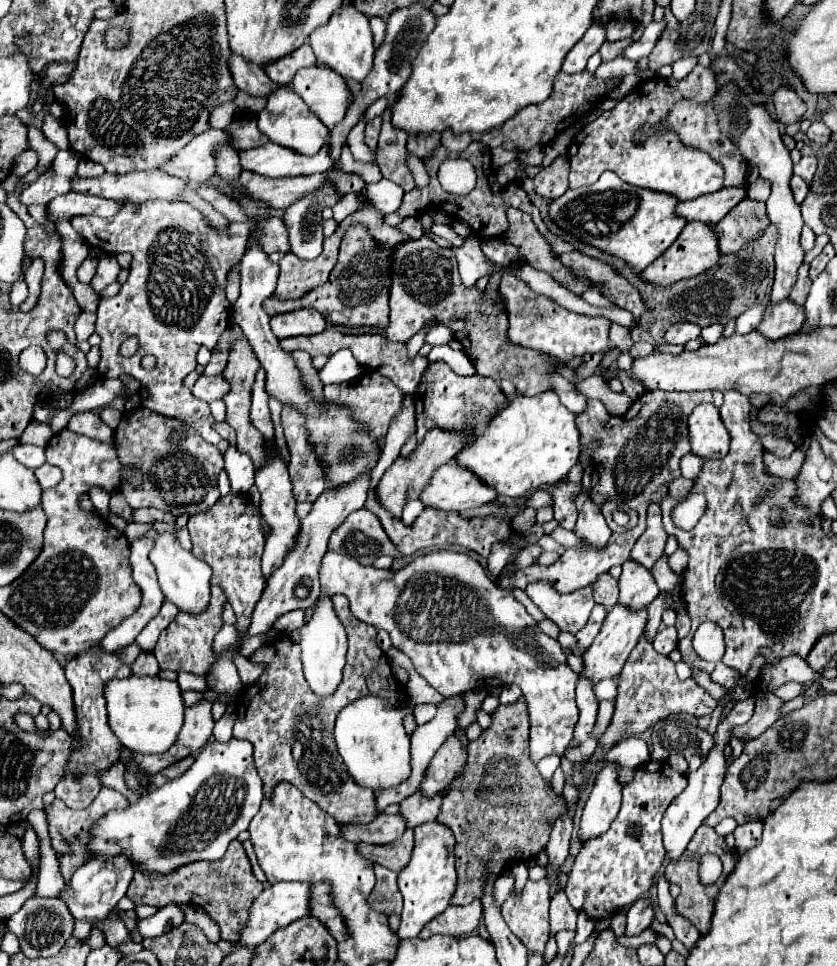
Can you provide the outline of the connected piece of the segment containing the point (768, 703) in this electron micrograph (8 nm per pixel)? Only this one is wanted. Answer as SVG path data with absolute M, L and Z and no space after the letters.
M763 693L757 699L757 707L755 707L753 719L749 723L741 725L741 727L733 727L731 737L741 739L743 743L747 743L751 739L757 739L765 729L769 729L781 717L781 713L779 713L781 705L783 705L783 701L777 699L773 693Z

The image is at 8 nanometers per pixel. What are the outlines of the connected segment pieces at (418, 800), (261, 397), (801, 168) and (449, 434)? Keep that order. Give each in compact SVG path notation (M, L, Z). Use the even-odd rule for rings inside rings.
M417 791L399 803L399 815L403 815L407 829L415 829L417 825L435 821L439 815L439 807L441 807L441 797L427 799L421 795L421 791Z
M263 367L258 369L253 383L253 391L251 391L250 419L252 424L261 431L261 435L267 441L267 451L271 453L271 457L275 457L275 447L273 447L273 421L271 421L271 411L269 409L269 397L265 393L266 373Z
M801 157L799 163L795 163L795 175L803 177L803 181L807 181L811 185L813 175L815 175L815 167L817 167L817 159L811 157Z
M433 427L433 429L425 435L423 443L417 445L417 449L415 449L411 455L399 457L399 459L385 471L385 475L383 475L383 479L381 479L379 487L377 487L379 503L383 505L383 509L387 509L387 511L391 511L395 517L399 517L401 511L403 511L405 501L417 499L417 495L419 495L419 493L423 491L423 487L429 483L433 471L435 471L439 465L449 463L449 461L463 449L463 445L467 443L469 435L471 435L469 431L457 433L457 431L445 431L445 429Z

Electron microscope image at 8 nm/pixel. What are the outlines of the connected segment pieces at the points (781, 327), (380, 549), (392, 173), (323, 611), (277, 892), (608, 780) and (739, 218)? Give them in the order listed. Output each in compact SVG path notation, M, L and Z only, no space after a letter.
M785 299L783 303L767 305L763 323L759 323L759 327L755 331L763 333L763 337L767 337L771 341L777 341L777 339L797 333L799 327L803 325L803 321L805 321L803 307Z
M367 509L351 513L345 523L333 531L329 549L353 557L361 565L371 565L381 555L391 555L393 559L403 557L391 539L387 539L379 519Z
M389 107L383 113L383 127L379 137L379 151L377 151L377 165L381 169L383 179L395 181L403 191L411 191L415 188L411 171L407 167L407 135L405 131L399 131L391 125Z
M323 597L313 605L311 619L299 627L301 635L301 661L303 661L303 673L313 693L318 696L332 695L342 680L343 668L346 663L348 649L347 633L343 629L343 623L335 615L331 597Z
M275 883L267 887L249 907L249 919L241 929L241 937L237 941L239 947L257 947L281 927L287 927L299 917L309 915L309 885L307 883Z
M609 763L599 771L595 785L585 803L581 823L579 823L579 841L585 843L593 837L603 835L621 807L621 785L615 775L615 767Z
M743 199L717 225L713 225L719 241L719 253L729 255L739 251L749 239L757 239L769 225L765 203Z

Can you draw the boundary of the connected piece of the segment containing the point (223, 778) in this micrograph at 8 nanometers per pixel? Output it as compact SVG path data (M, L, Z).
M229 739L227 743L209 743L201 749L195 763L179 779L165 783L161 789L151 789L151 795L141 797L127 809L115 809L105 813L89 829L87 853L93 859L109 859L125 855L133 867L147 875L169 875L175 867L183 867L195 861L217 861L225 855L229 843L249 827L251 819L259 811L263 801L263 783L253 765L253 745L241 739Z

